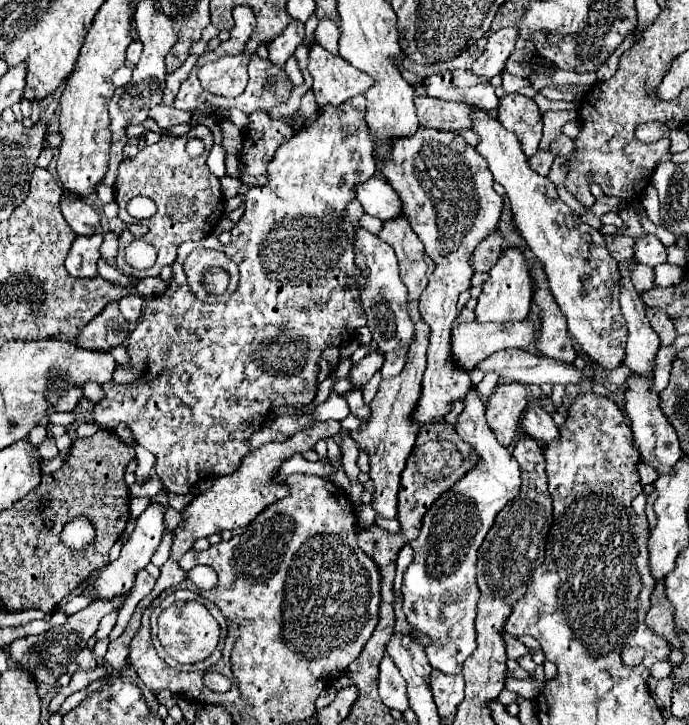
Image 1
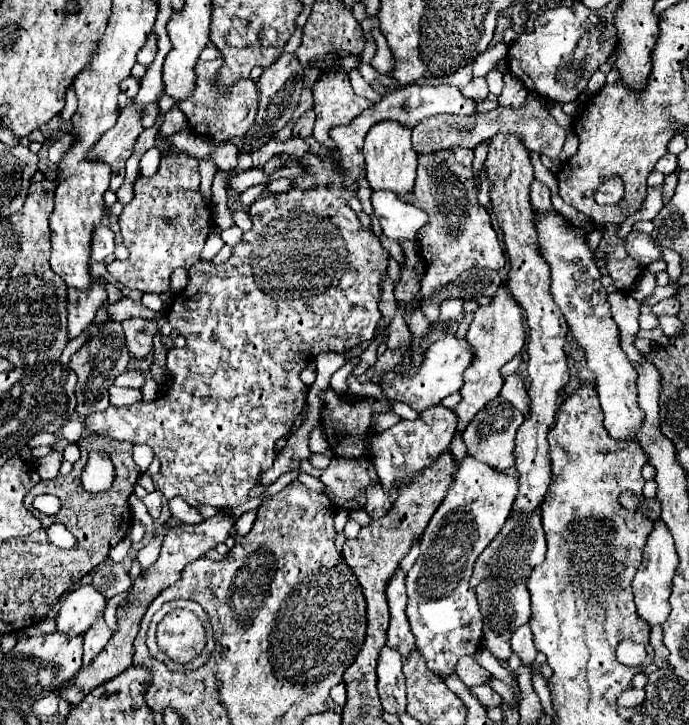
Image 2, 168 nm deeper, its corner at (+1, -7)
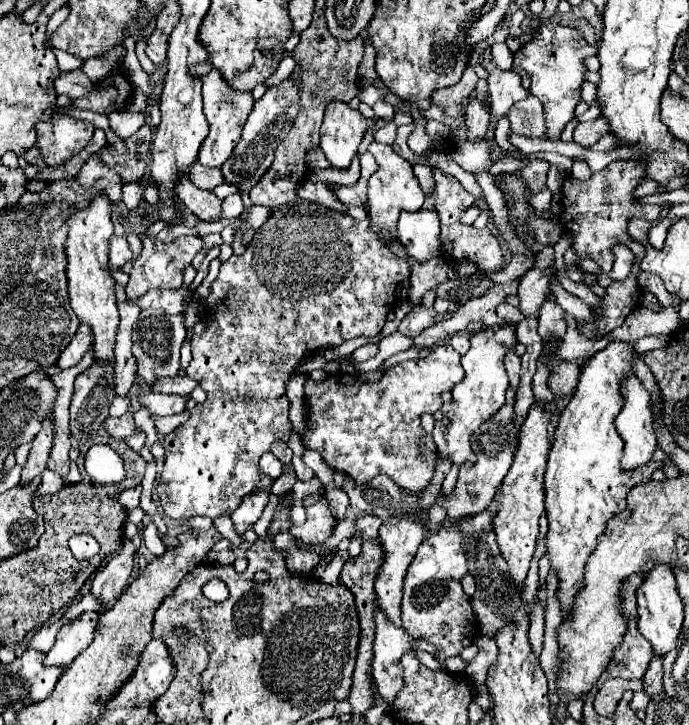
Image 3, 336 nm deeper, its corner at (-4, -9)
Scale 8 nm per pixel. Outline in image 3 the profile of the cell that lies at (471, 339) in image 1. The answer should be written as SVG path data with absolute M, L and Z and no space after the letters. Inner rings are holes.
M440 344L420 360L402 362L384 372L378 382L360 382L352 374L330 374L322 382L306 380L310 424L302 442L318 450L328 466L362 484L378 474L388 474L398 486L422 490L434 470L434 442L420 426L420 416L440 410L440 394L464 378L460 354L450 344Z

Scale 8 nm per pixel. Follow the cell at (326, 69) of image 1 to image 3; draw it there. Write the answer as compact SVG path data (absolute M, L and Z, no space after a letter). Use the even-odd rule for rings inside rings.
M332 100L326 106L320 128L320 148L332 162L332 168L348 168L360 140L364 138L368 120L362 112L352 110L346 102Z

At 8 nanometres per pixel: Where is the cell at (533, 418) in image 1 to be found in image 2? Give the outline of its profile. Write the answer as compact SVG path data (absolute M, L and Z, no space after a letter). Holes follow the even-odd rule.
M517 372L505 376L505 384L503 384L499 396L505 398L505 400L509 400L523 414L529 414L529 396L527 396L527 390L523 386L523 378Z

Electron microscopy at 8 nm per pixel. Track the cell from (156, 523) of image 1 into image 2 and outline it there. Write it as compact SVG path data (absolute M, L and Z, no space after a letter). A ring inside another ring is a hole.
M83 584L73 588L57 614L57 630L65 636L81 636L89 630L95 616L105 610L105 598L91 586Z

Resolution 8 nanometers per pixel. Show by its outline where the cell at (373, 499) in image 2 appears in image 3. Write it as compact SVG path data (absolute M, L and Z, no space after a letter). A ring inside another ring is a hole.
M362 516L356 522L356 530L364 534L364 540L370 540L370 538L378 536L380 524L382 524L382 520L378 516Z

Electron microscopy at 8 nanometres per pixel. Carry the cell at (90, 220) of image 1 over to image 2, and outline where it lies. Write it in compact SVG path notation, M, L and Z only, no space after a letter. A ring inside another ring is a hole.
M99 224L97 230L95 230L95 234L93 234L93 242L91 242L91 260L101 262L101 260L105 260L109 254L113 254L113 250L115 250L113 238L115 238L113 230Z

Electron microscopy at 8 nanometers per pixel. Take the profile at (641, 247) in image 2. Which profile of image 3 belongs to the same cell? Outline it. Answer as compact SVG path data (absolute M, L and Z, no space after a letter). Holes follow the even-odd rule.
M632 218L628 222L628 232L634 240L640 240L640 242L646 242L648 240L648 230L650 230L652 222L648 220L642 220L642 218Z

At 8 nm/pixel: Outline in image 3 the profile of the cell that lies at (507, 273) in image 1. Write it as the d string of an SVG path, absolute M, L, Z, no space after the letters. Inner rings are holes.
M506 320L502 326L488 326L470 336L470 350L462 356L462 366L466 370L464 380L454 386L452 402L444 404L436 414L434 442L440 454L448 454L452 464L474 462L474 452L470 448L470 434L494 414L504 404L504 394L508 390L508 374L504 368L504 358L518 344L516 324Z

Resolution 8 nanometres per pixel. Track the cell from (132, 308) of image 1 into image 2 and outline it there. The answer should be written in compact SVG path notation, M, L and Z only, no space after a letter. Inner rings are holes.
M129 318L121 322L129 354L137 360L145 360L153 350L153 338L159 334L159 324L147 318Z

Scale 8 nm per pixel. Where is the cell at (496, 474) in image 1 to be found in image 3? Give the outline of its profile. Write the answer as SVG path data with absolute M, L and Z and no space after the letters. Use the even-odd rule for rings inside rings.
M486 508L464 518L470 518L470 522L444 522L438 534L424 540L404 578L402 626L412 638L434 644L438 648L434 658L438 660L458 656L464 648L474 644L474 638L478 638L478 624L470 606L470 596L462 590L462 576L468 574L468 554L464 544L472 534L494 532L494 514Z

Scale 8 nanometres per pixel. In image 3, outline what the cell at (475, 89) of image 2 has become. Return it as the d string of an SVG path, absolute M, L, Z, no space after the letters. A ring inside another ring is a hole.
M470 98L468 106L466 106L466 124L468 124L468 140L476 140L480 136L484 136L484 132L488 130L488 114L490 106L480 102L478 98Z

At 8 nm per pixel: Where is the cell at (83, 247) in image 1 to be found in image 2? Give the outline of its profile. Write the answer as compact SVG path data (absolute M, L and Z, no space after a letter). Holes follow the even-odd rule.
M93 278L93 286L89 290L73 290L69 288L67 296L67 314L69 314L69 340L81 336L83 330L91 326L95 320L97 308L107 300L107 292L97 278Z

